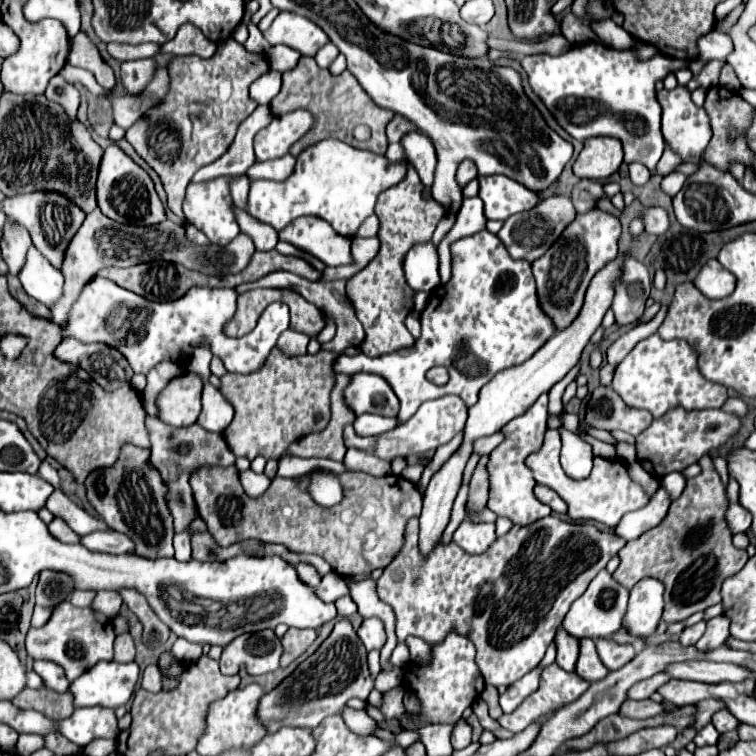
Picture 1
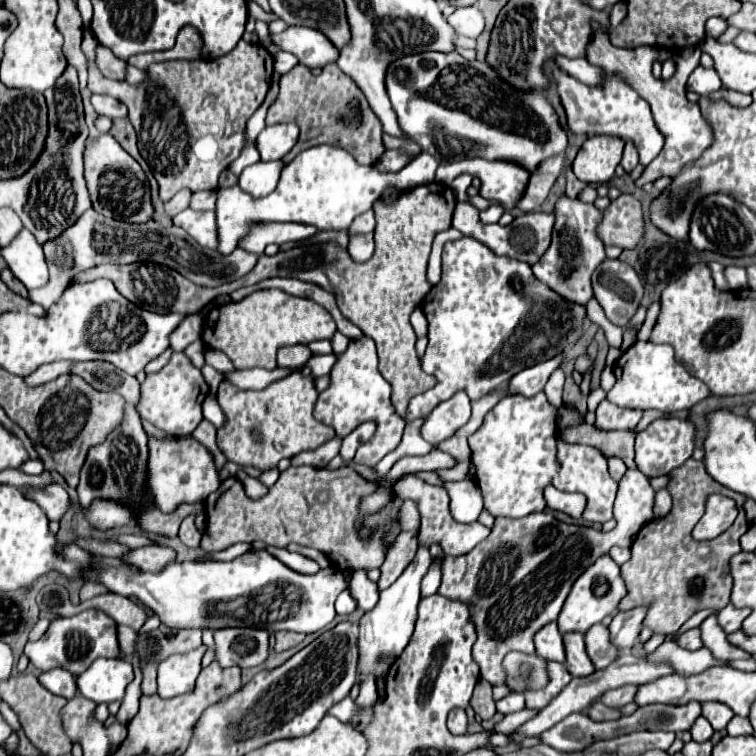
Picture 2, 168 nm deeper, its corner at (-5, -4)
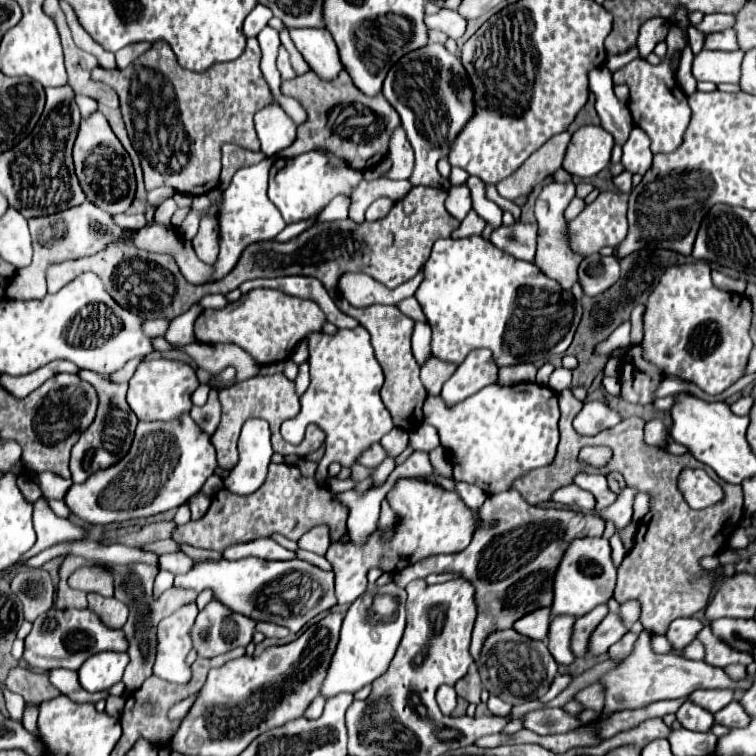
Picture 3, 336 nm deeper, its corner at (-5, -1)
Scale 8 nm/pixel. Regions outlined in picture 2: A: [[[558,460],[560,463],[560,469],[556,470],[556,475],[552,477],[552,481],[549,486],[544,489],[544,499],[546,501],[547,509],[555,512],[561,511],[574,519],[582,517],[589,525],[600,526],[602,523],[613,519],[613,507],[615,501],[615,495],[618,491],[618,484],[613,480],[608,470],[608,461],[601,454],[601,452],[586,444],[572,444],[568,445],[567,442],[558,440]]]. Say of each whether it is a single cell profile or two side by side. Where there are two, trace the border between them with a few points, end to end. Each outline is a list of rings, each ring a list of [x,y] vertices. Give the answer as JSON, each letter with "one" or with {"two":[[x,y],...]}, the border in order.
{"A":{"two":[[550,485],[552,484],[565,491],[579,491],[586,499],[582,516]]}}

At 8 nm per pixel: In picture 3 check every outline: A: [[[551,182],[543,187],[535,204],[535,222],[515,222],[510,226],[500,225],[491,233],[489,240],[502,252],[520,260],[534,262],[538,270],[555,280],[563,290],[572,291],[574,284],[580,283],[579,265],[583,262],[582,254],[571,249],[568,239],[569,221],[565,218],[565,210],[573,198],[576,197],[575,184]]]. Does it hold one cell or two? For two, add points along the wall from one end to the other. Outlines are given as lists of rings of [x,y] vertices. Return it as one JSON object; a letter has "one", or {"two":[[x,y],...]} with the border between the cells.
{"A":{"two":[[536,220],[537,238],[535,240],[534,261]]}}

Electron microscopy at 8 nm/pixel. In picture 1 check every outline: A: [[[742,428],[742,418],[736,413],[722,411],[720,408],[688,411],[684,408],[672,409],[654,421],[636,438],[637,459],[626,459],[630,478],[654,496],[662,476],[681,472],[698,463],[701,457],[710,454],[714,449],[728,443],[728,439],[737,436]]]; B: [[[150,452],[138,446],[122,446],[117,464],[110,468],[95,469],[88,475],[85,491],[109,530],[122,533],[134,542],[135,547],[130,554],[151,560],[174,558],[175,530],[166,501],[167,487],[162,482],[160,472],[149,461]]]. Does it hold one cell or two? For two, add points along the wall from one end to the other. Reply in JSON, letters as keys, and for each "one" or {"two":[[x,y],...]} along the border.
{"A":{"two":[[637,458],[639,463],[648,472],[659,479]]},"B":"one"}

